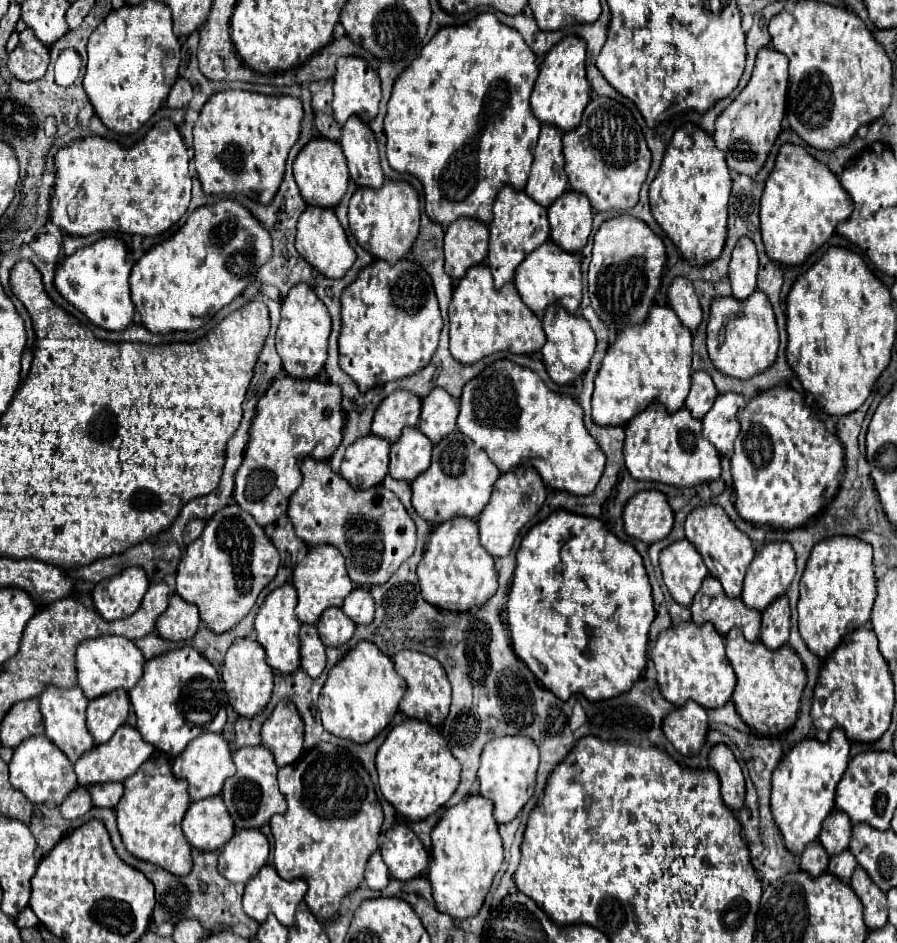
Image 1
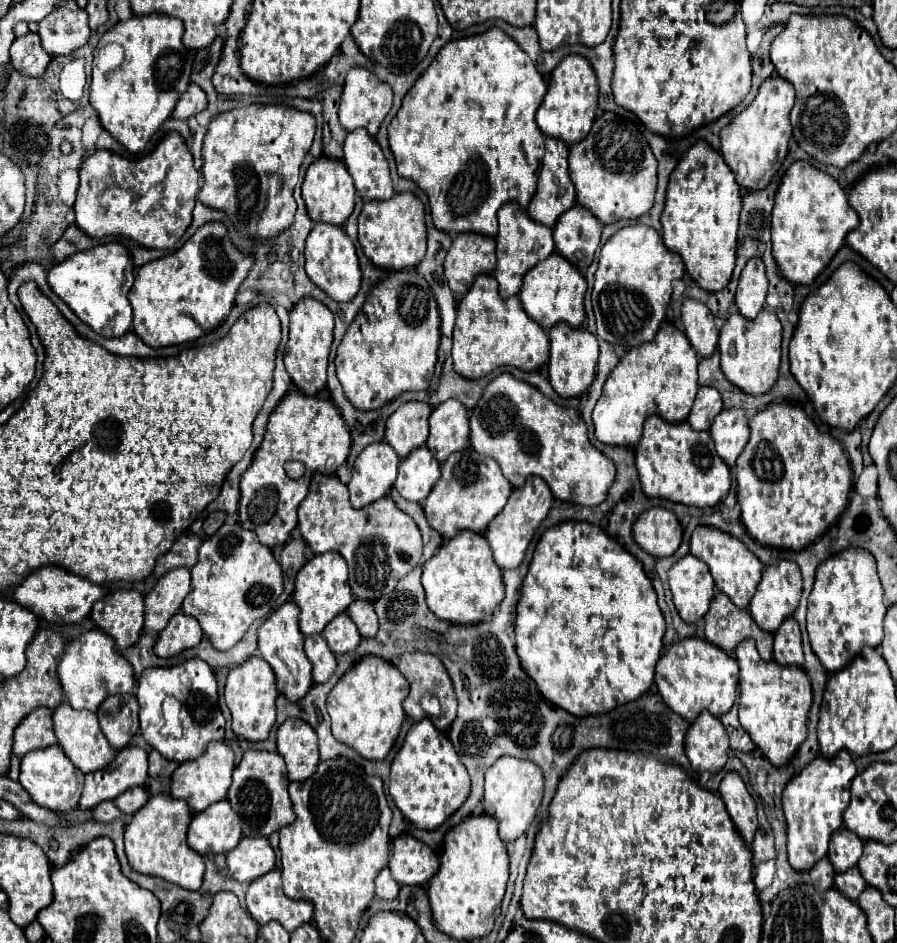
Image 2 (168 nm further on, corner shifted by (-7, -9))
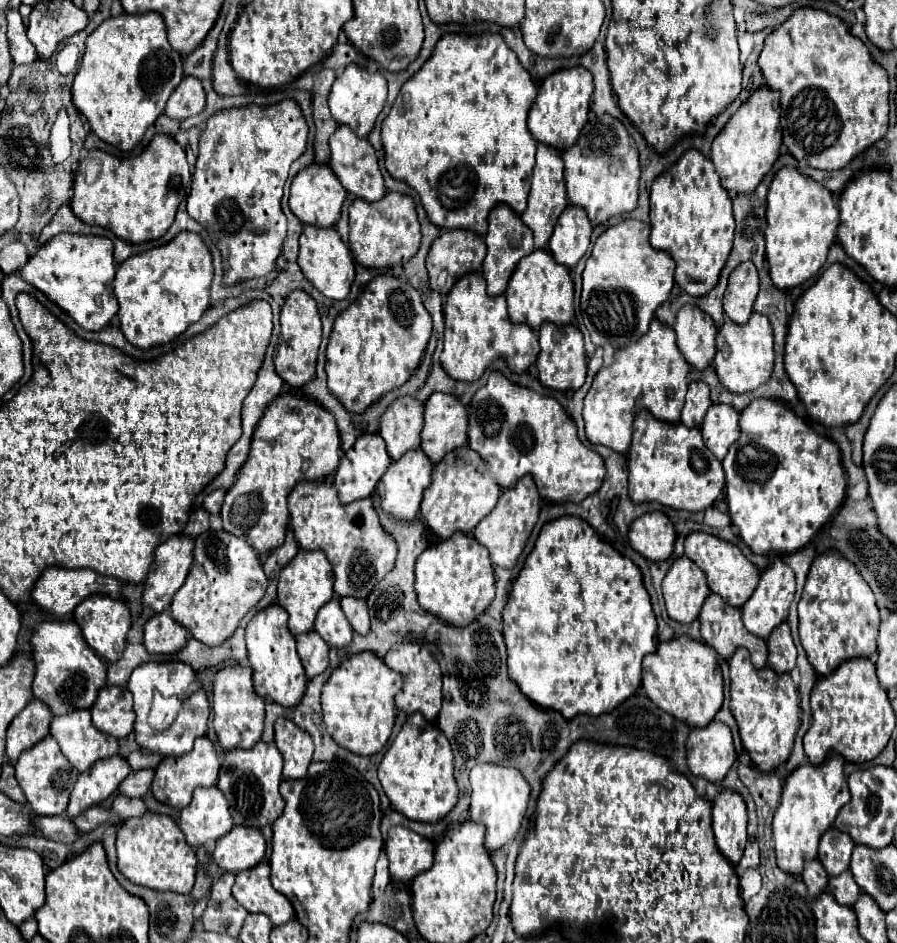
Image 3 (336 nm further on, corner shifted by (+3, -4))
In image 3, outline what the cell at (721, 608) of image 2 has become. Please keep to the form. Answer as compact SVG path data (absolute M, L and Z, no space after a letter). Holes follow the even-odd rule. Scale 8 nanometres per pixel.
M711 593L703 603L703 609L699 613L699 623L701 623L701 635L703 635L705 643L711 645L723 659L729 659L739 647L745 647L751 653L751 661L753 661L755 669L765 667L765 663L767 663L767 643L761 637L755 637L745 629L745 625L741 621L741 609L727 605L719 595Z

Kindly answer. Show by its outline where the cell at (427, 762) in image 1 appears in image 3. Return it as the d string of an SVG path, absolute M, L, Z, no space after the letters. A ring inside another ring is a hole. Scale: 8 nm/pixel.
M419 713L407 717L377 771L387 799L399 813L409 819L435 823L445 817L457 803L459 789L453 777L451 745L439 727L423 719Z

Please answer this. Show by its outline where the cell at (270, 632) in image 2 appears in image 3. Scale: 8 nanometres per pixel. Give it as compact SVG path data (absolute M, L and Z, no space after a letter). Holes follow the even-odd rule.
M269 605L267 609L259 611L249 627L247 627L247 651L249 651L249 663L253 669L253 689L259 697L271 699L279 703L281 707L297 707L307 685L305 669L301 665L301 659L295 651L295 637L287 629L287 611L279 605Z

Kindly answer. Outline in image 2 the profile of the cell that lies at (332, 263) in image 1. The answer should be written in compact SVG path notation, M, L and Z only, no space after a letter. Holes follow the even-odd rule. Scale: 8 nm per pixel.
M315 224L305 242L305 270L307 276L323 288L327 296L337 302L349 302L361 286L361 268L355 254L355 246L341 226Z

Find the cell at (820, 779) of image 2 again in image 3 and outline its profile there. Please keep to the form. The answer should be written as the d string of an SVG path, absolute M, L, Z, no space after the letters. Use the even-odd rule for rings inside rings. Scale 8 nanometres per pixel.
M831 755L823 765L815 767L803 763L797 767L783 785L781 803L773 815L773 847L777 855L777 867L791 875L801 875L805 861L817 857L817 847L821 835L833 825L839 809L849 801L849 787L843 775L845 759L841 755Z

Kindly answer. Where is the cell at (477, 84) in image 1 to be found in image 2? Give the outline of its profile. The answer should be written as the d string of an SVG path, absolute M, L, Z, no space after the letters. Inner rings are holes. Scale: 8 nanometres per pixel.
M497 26L477 36L451 40L417 78L389 124L389 146L399 176L413 180L429 196L431 218L437 230L495 236L497 210L505 202L515 200L523 210L529 206L545 154L545 138L535 122L535 112L545 92L547 84L533 60Z

